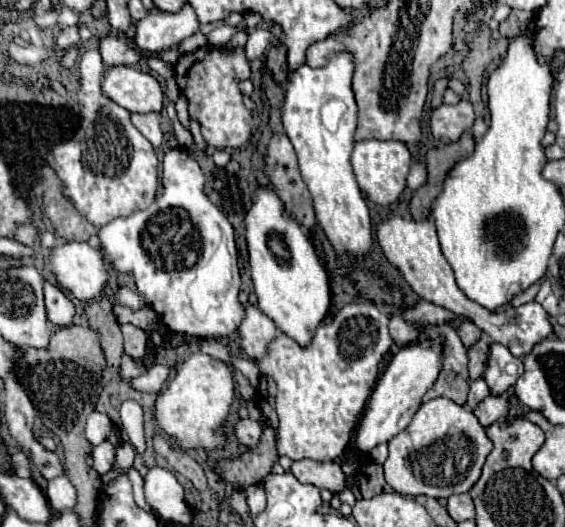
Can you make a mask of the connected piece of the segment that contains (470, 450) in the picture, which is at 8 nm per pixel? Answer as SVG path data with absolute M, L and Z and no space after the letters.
M432 399L422 403L410 425L388 443L390 455L384 463L384 475L392 489L402 495L426 495L448 499L450 495L468 493L480 479L480 471L492 441L474 413L450 399Z

